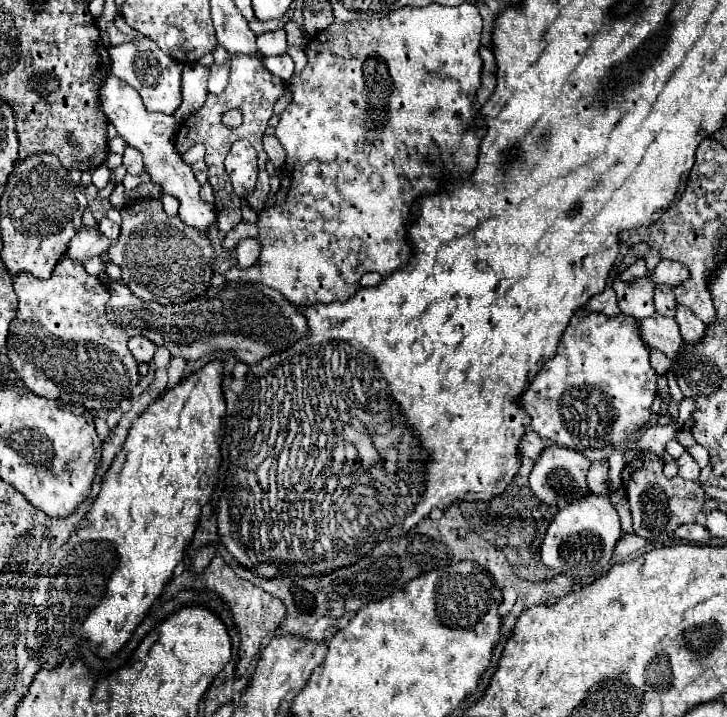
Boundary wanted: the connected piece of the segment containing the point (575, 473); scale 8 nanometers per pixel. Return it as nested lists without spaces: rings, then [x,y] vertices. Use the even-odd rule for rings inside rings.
[[[549,446],[543,450],[541,458],[535,462],[535,468],[531,470],[531,490],[537,496],[539,482],[549,482],[549,474],[555,470],[565,470],[569,478],[585,478],[589,466],[591,462],[583,454],[563,446]]]

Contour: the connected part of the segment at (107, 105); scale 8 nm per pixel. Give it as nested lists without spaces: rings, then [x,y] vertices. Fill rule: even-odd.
[[[108,73],[107,78],[103,80],[103,86],[99,86],[99,104],[103,106],[103,114],[105,114],[107,122],[117,128],[117,134],[127,144],[135,146],[143,154],[145,170],[151,176],[151,180],[155,184],[161,184],[163,194],[171,194],[181,202],[179,218],[187,226],[193,226],[203,236],[207,236],[209,228],[215,224],[217,210],[215,210],[213,204],[203,202],[199,198],[201,184],[195,180],[195,176],[191,172],[191,166],[187,166],[181,160],[181,156],[177,154],[177,150],[175,150],[173,138],[177,136],[177,130],[179,130],[177,120],[173,116],[167,116],[167,114],[151,114],[151,112],[147,112],[141,98],[139,98],[139,94],[112,73]]]

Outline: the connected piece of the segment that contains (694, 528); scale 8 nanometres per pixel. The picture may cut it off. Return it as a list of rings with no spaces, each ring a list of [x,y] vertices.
[[[693,522],[693,524],[683,524],[675,530],[675,536],[687,542],[695,542],[695,544],[705,544],[709,540],[709,532],[705,526]]]

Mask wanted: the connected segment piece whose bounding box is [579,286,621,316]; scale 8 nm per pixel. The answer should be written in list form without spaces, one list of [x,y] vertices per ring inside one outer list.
[[[609,286],[605,288],[601,294],[595,294],[583,308],[579,308],[583,312],[603,312],[605,316],[619,316],[619,306],[617,306],[617,298],[615,298],[615,290]]]

